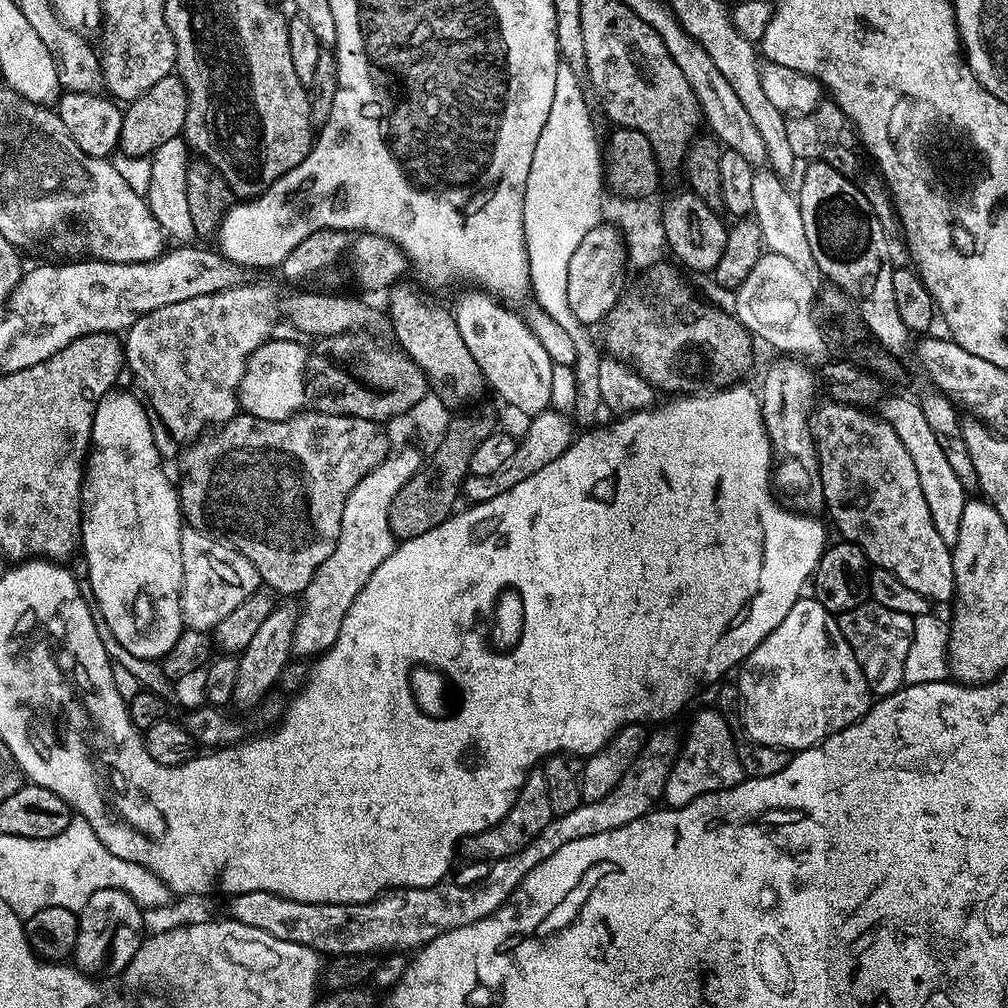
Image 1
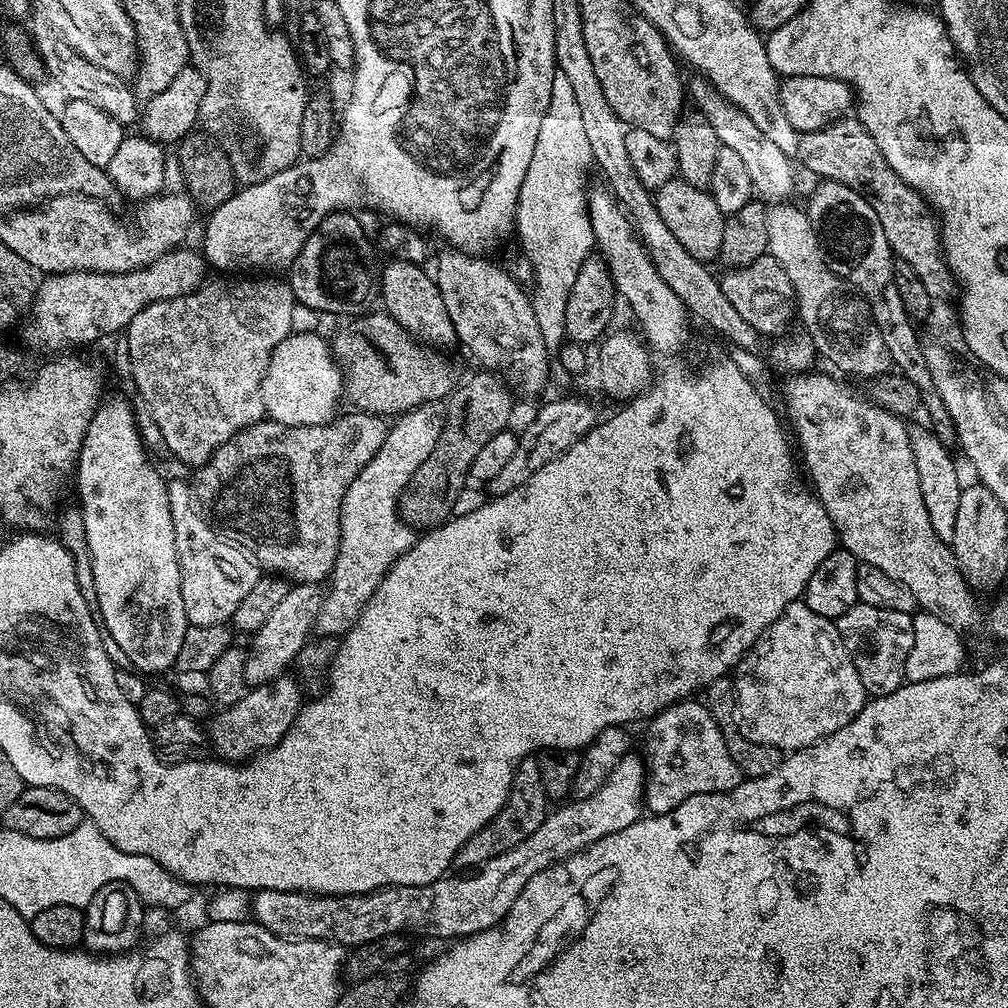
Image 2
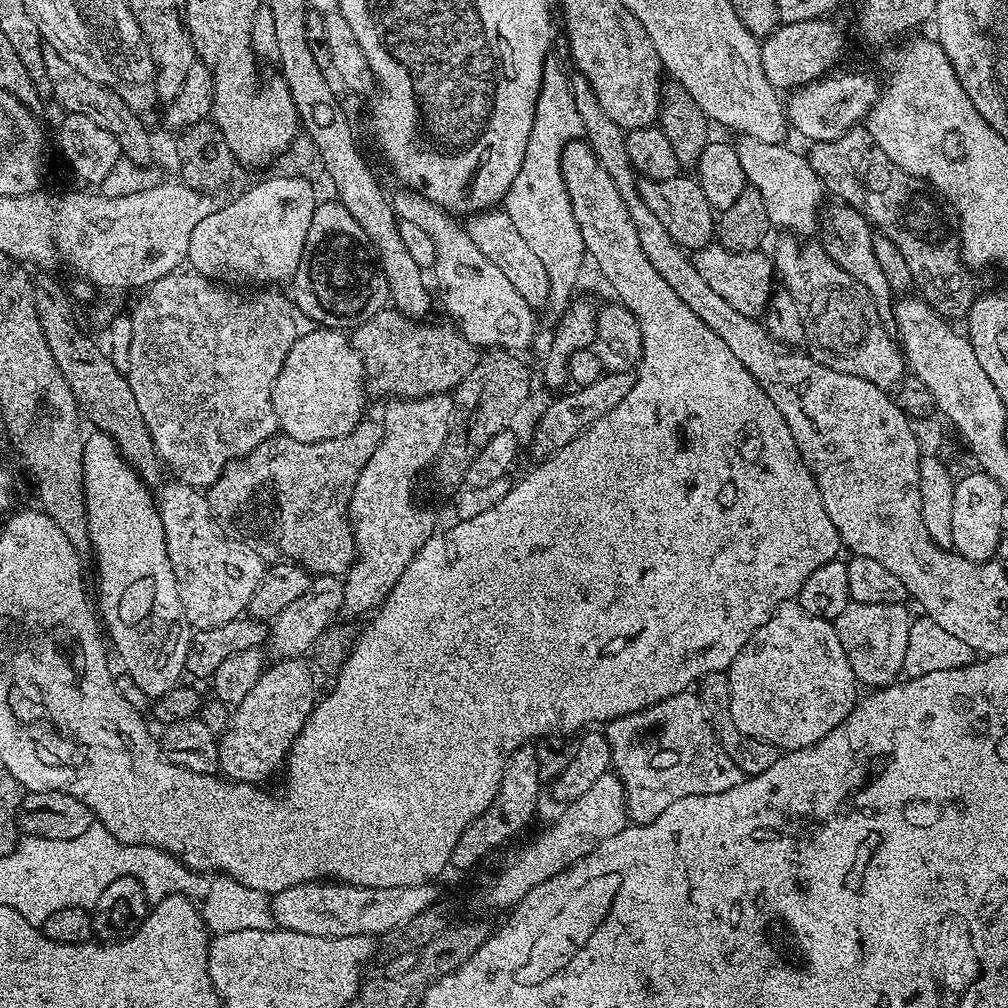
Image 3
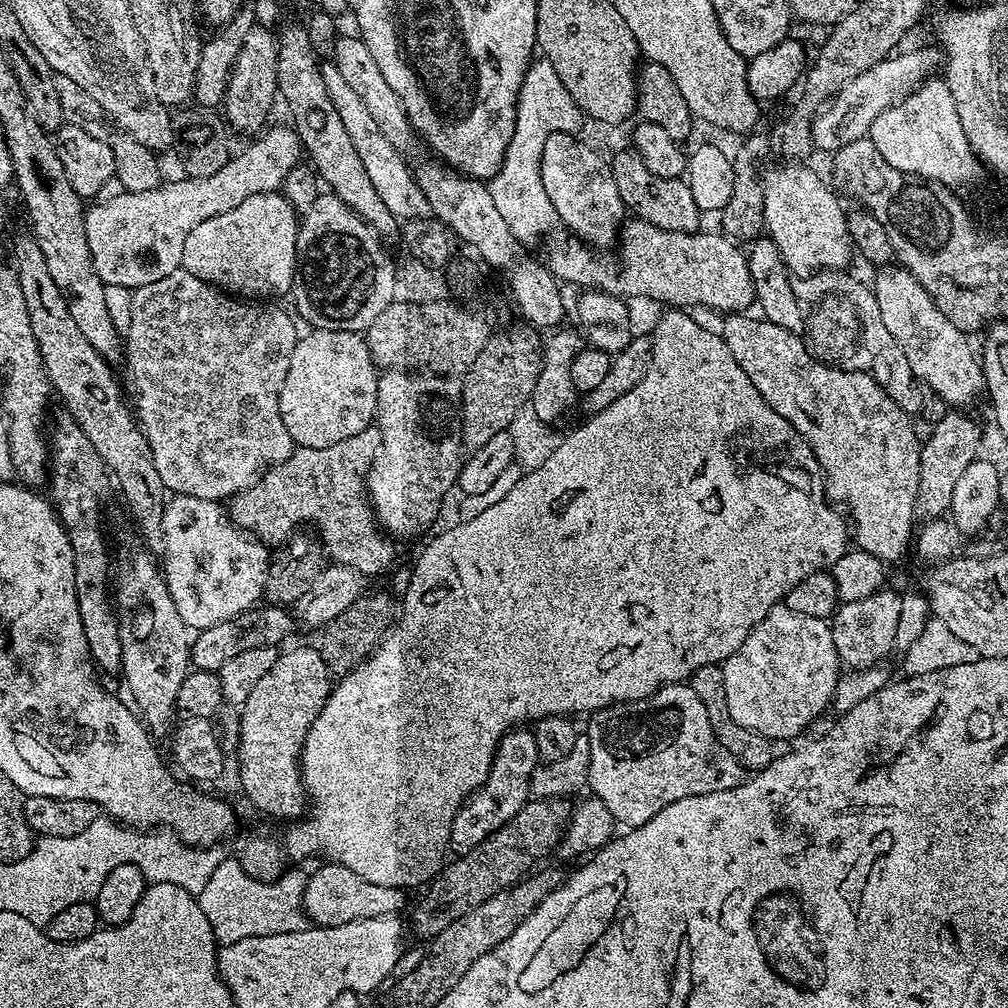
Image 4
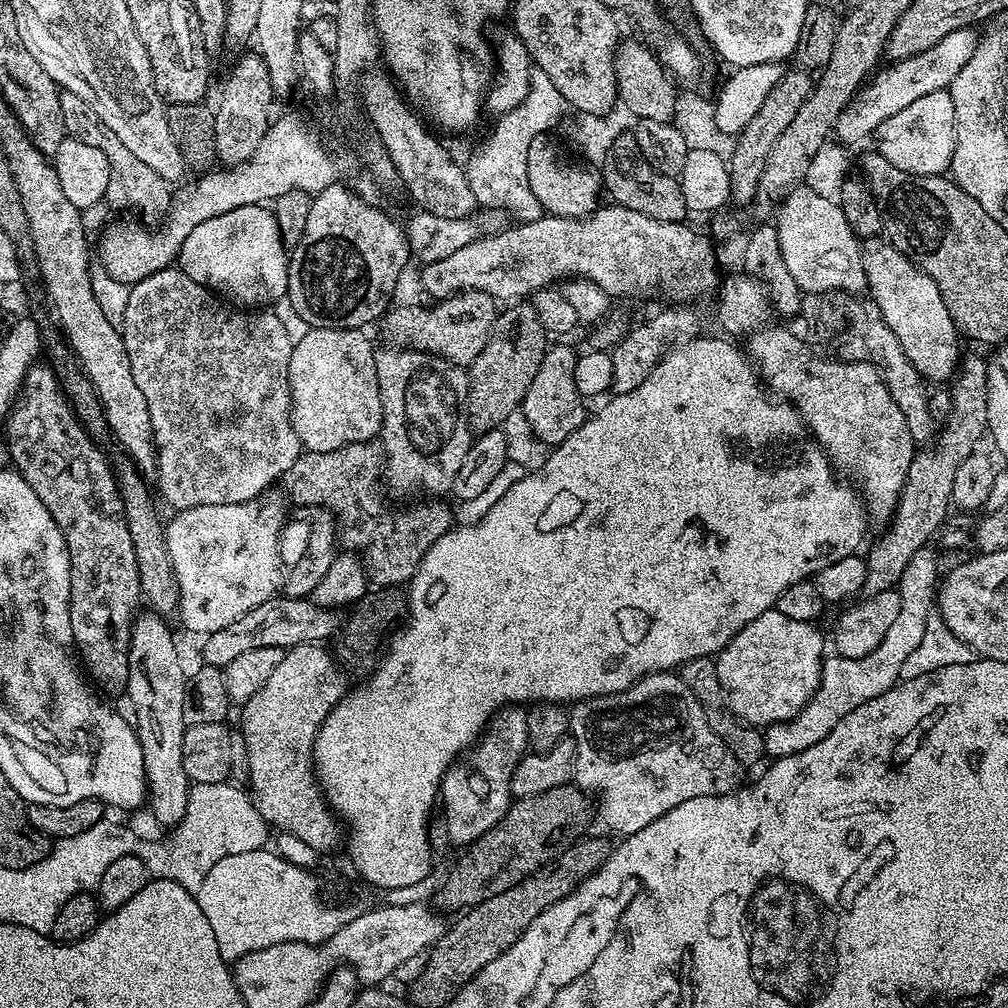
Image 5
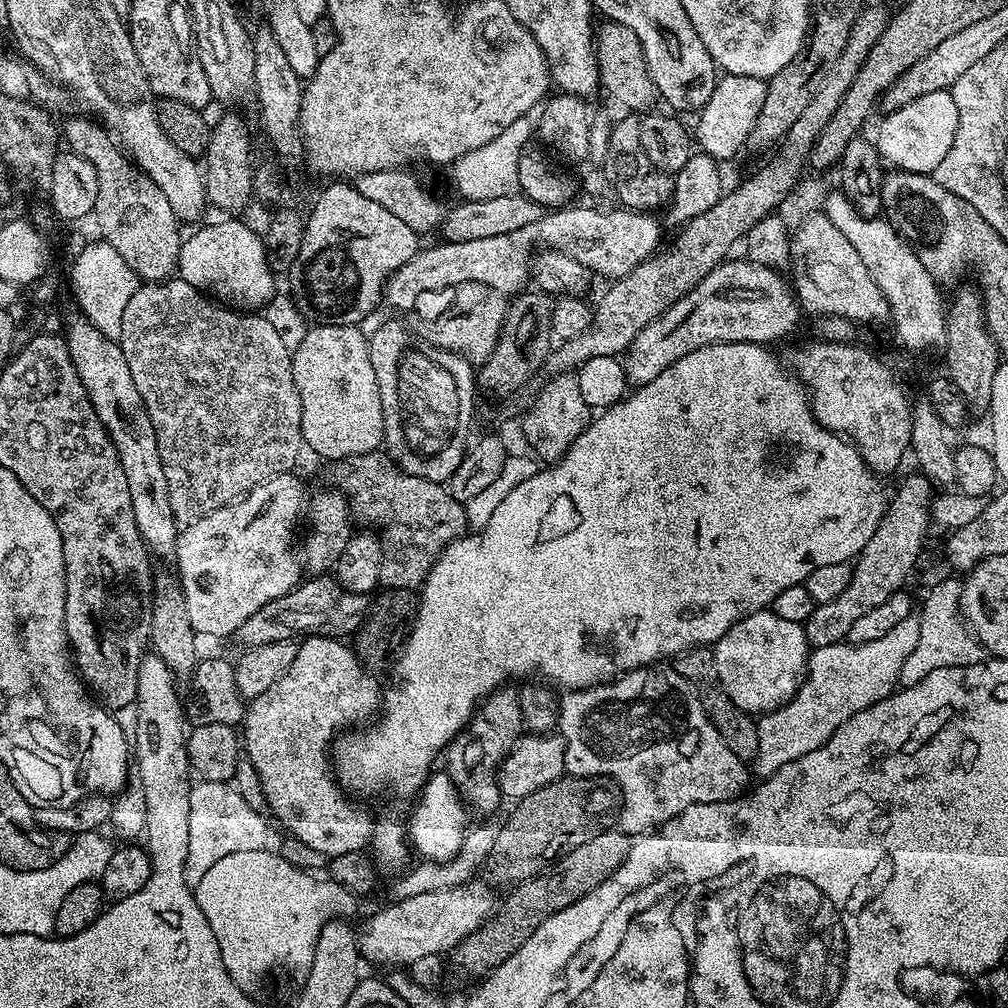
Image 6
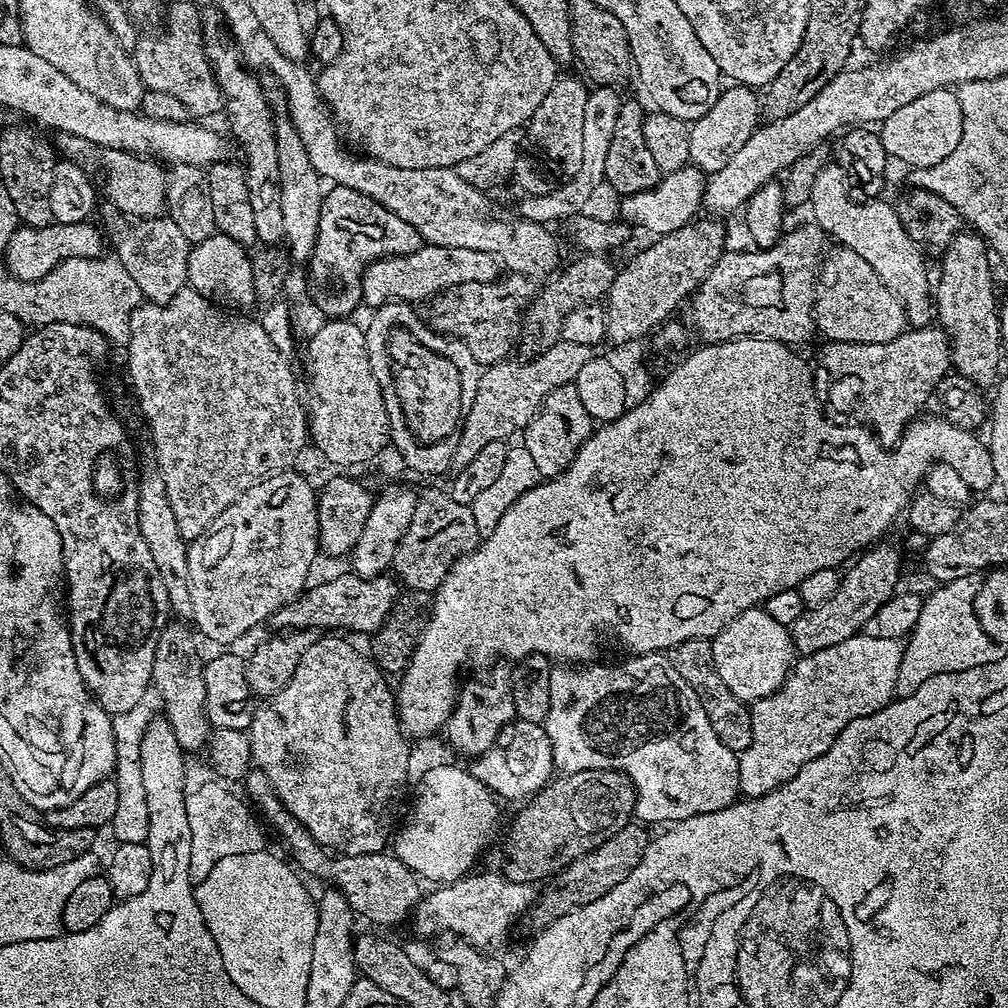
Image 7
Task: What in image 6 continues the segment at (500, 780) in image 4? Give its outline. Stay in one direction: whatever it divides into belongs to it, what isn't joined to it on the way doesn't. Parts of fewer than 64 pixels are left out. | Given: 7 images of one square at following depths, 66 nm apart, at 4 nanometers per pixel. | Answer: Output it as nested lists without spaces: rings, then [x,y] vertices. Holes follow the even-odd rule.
[[[512,686],[491,692],[476,705],[476,713],[470,717],[468,725],[451,740],[446,749],[448,777],[455,780],[461,797],[467,801],[473,813],[492,812],[502,803],[496,773],[499,772],[500,763],[504,761],[506,754],[525,731],[516,694],[517,689]]]

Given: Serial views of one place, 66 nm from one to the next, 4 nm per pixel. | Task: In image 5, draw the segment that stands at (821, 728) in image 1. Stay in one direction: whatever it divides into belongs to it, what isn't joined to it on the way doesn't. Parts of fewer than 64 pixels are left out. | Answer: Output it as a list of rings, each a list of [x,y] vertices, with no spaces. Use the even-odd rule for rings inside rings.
[[[771,608],[769,612],[758,614],[758,618],[754,618],[743,630],[734,638],[721,652],[715,657],[716,669],[718,670],[718,682],[722,682],[722,690],[724,698],[728,702],[733,714],[738,719],[743,720],[746,724],[753,726],[767,726],[769,724],[781,724],[787,720],[793,720],[794,717],[801,712],[806,706],[806,702],[810,702],[812,695],[818,690],[820,685],[820,675],[822,674],[822,666],[826,659],[826,651],[824,652],[824,640],[826,644],[826,636],[816,629],[815,623],[807,624],[806,622],[798,622],[795,618],[786,618],[786,614],[782,614],[777,608]]]

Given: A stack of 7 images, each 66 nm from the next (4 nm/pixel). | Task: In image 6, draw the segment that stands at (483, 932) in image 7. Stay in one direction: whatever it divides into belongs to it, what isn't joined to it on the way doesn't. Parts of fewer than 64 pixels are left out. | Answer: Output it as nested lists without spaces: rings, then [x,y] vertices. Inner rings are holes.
[[[469,882],[459,888],[434,890],[430,894],[414,894],[405,900],[392,902],[389,908],[380,908],[358,932],[361,957],[372,964],[411,966],[425,954],[451,953],[470,934],[477,932],[492,919],[498,908],[496,896],[487,883]]]

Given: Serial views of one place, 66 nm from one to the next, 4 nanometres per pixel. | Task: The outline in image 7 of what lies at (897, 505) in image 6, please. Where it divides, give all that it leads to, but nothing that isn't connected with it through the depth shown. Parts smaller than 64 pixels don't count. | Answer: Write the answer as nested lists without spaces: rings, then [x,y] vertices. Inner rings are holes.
[[[884,542],[877,543],[861,551],[847,568],[848,573],[845,571],[841,575],[838,590],[834,590],[830,602],[805,608],[798,622],[790,625],[792,647],[800,656],[818,654],[818,650],[827,650],[830,646],[838,646],[838,642],[846,642],[852,636],[861,635],[866,622],[878,614],[880,607],[891,596],[895,596],[895,586],[902,573],[898,549],[887,548]]]

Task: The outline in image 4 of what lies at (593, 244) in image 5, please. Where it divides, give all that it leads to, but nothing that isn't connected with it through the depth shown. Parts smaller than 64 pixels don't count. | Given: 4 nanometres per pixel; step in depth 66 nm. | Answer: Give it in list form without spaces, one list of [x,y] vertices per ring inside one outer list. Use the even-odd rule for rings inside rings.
[[[632,218],[620,229],[618,237],[620,264],[615,264],[612,260],[599,260],[595,256],[597,253],[589,245],[579,239],[568,238],[565,244],[549,254],[546,267],[561,282],[573,280],[576,284],[585,284],[583,286],[585,289],[599,290],[621,298],[649,296],[650,299],[661,300],[662,303],[668,304],[664,306],[671,306],[676,310],[691,309],[691,304],[706,304],[710,308],[717,308],[720,314],[740,314],[751,309],[748,307],[753,307],[756,290],[745,249],[737,246],[719,231],[716,231],[717,233],[704,231],[667,232],[645,220]]]

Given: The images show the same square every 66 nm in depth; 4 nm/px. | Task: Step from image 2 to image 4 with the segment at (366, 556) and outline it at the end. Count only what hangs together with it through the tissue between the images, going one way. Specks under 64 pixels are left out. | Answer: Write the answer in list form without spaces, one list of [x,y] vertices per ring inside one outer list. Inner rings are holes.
[[[384,370],[379,373],[380,381],[378,382],[378,398],[376,399],[376,418],[374,421],[375,427],[380,429],[380,452],[374,458],[374,462],[370,466],[370,470],[368,471],[368,483],[366,485],[366,491],[368,494],[368,502],[372,506],[373,513],[376,518],[377,525],[389,537],[397,538],[396,536],[401,536],[402,539],[408,540],[411,536],[420,536],[423,534],[424,531],[427,530],[428,527],[431,526],[432,523],[435,522],[436,519],[440,516],[440,507],[444,504],[444,499],[448,496],[448,491],[451,488],[455,489],[457,487],[458,481],[460,479],[460,465],[462,463],[462,445],[460,443],[460,386],[461,381],[457,379],[455,376],[441,376],[439,374],[429,374],[427,371],[424,370]]]

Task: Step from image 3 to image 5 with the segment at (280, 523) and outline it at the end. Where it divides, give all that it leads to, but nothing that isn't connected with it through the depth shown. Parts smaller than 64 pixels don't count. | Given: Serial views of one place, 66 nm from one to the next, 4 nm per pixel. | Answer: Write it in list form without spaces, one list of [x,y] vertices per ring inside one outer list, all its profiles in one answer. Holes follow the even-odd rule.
[[[383,439],[354,442],[350,446],[342,446],[329,452],[305,451],[296,459],[294,466],[286,477],[288,492],[296,504],[308,504],[312,508],[327,508],[336,518],[338,540],[347,551],[362,554],[368,579],[373,585],[381,588],[404,586],[416,575],[422,558],[426,558],[426,550],[442,538],[454,524],[454,512],[451,507],[440,504],[436,508],[436,516],[403,516],[400,512],[392,512],[388,500],[384,497],[382,473],[386,468]]]

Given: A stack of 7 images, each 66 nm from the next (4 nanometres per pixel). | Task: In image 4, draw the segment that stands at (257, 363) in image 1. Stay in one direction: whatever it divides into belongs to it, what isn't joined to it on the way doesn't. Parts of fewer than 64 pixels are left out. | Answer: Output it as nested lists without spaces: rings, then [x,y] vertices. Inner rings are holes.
[[[321,328],[309,333],[309,336],[301,335],[294,346],[290,370],[286,370],[286,382],[282,382],[280,391],[280,413],[293,445],[301,448],[334,446],[334,442],[342,442],[342,438],[350,438],[373,427],[380,377],[376,363],[372,361],[367,339],[359,331]]]

